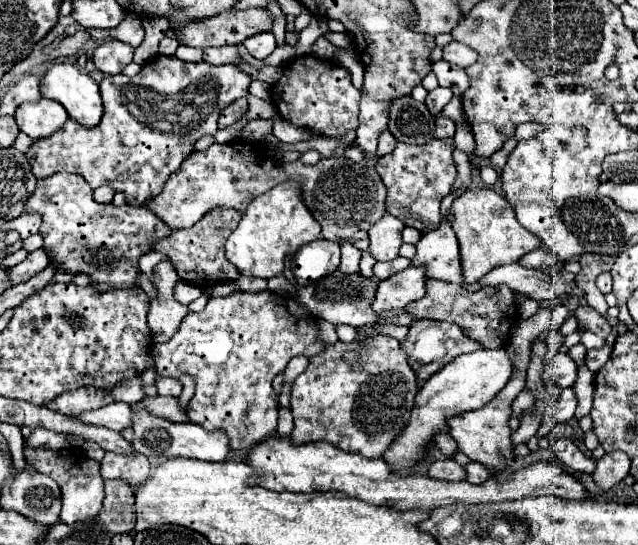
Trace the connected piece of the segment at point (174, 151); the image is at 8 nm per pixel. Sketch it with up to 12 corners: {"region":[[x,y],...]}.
{"region":[[154,57],[26,151],[144,205],[252,77]]}

